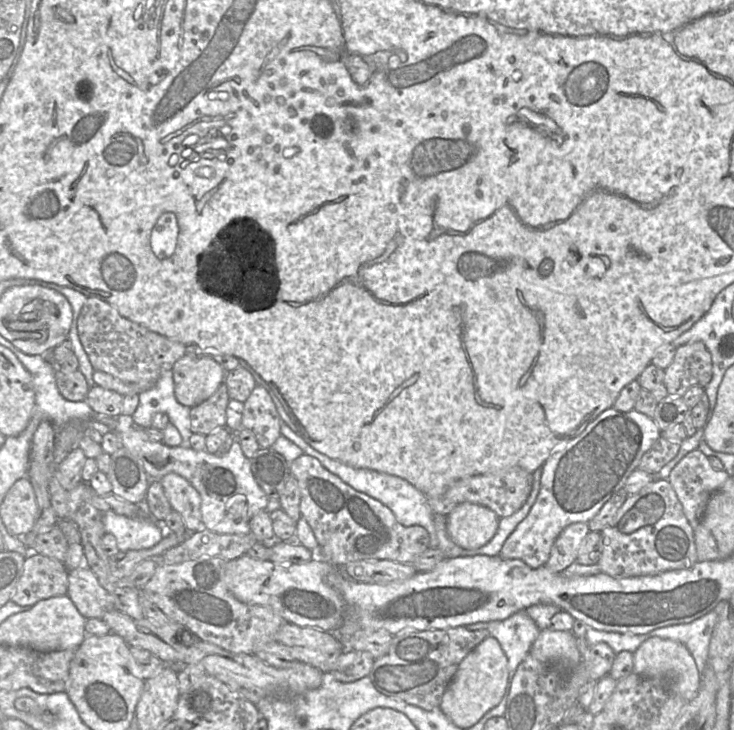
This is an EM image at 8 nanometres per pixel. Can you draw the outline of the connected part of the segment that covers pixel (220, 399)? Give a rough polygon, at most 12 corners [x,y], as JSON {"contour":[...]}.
{"contour":[[222,383],[190,411],[193,433],[209,435],[226,425],[230,401]]}

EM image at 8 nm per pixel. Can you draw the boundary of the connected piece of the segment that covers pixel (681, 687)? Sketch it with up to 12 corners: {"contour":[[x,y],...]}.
{"contour":[[653,637],[633,653],[633,672],[665,680],[686,702],[702,674],[687,647]]}

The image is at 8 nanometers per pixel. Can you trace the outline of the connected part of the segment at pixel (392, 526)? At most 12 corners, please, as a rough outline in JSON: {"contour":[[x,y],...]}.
{"contour":[[318,459],[291,463],[319,556],[410,563],[418,525],[355,490]]}

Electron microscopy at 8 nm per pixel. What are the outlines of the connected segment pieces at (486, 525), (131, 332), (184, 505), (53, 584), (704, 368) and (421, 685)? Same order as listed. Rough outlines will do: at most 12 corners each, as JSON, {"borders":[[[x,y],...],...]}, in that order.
{"borders":[[[464,502],[447,516],[448,534],[462,548],[480,548],[499,519]],[[88,297],[77,318],[94,370],[154,382],[188,346]],[[176,473],[159,481],[186,530],[203,528],[201,496]],[[31,552],[10,601],[66,595],[62,561]],[[705,344],[679,346],[664,369],[664,386],[683,396],[706,387],[712,358]],[[402,630],[368,677],[430,711],[490,633]]]}

